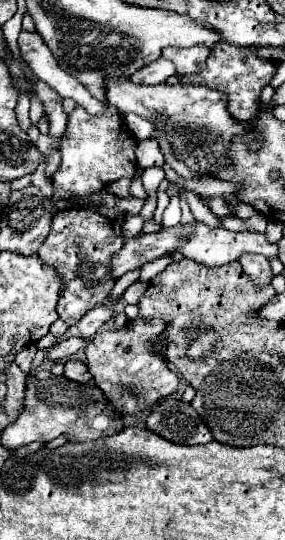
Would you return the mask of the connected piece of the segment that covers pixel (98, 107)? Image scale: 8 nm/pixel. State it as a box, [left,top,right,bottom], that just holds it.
[18,31,108,115]

